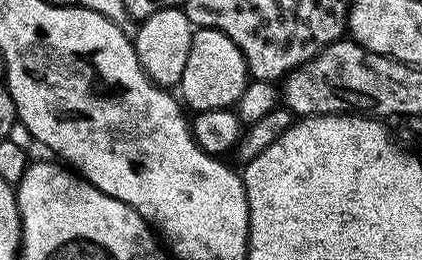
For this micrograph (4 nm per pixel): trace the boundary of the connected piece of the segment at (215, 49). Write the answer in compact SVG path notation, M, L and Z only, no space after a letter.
M212 28L195 29L192 48L188 48L188 64L184 64L184 76L180 83L181 101L191 111L233 107L240 96L244 96L250 81L250 69L246 66L240 48L236 48L236 44L232 44L224 32Z

